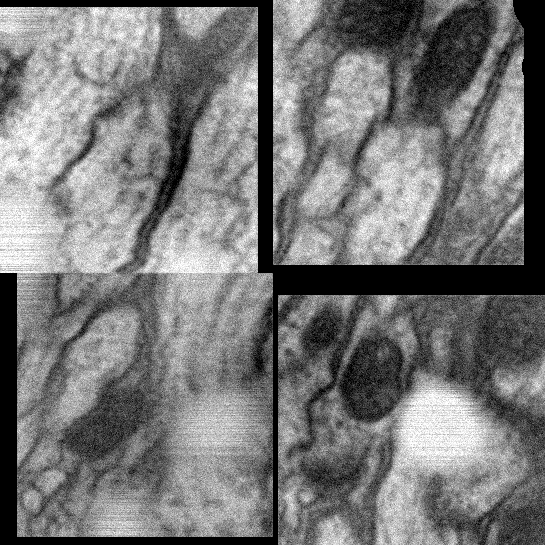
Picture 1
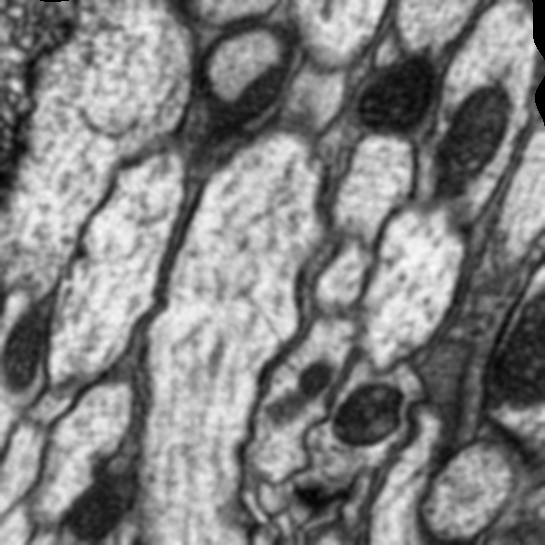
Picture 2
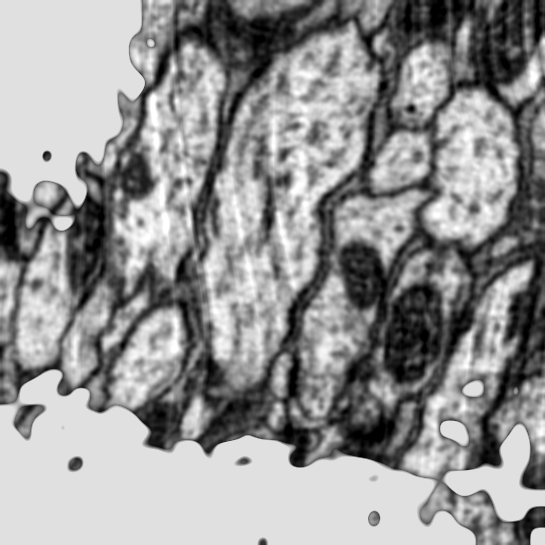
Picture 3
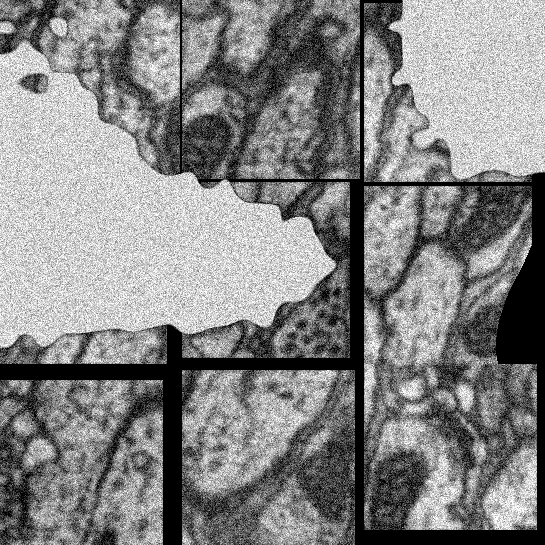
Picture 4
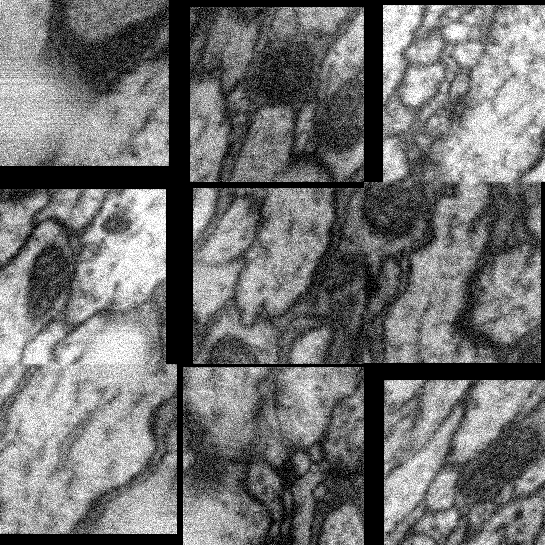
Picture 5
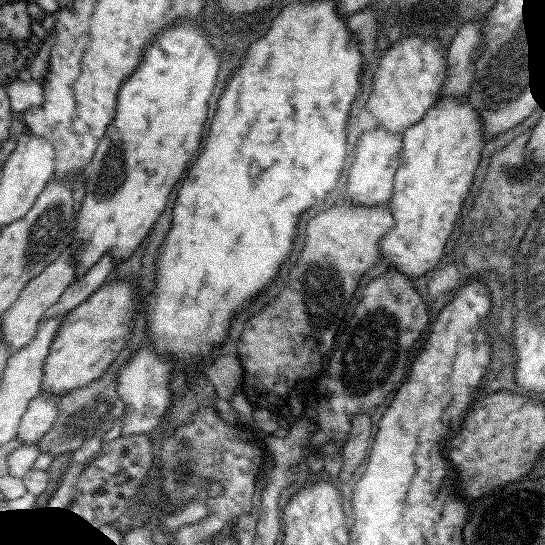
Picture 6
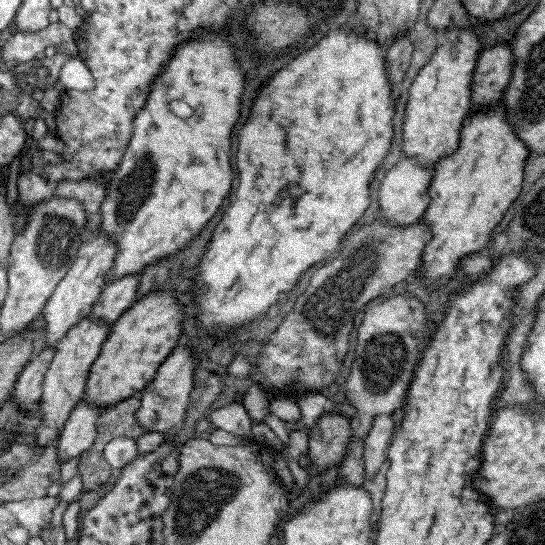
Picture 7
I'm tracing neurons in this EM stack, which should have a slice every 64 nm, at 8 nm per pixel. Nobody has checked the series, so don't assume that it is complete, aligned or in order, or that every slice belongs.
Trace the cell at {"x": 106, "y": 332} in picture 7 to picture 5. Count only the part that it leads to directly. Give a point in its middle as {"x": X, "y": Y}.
{"x": 404, "y": 490}

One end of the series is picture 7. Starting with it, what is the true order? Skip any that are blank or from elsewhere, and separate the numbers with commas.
7, 4, 6, 3, 5, 1, 2

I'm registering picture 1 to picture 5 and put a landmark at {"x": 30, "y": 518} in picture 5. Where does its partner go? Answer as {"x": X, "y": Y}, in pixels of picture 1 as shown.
{"x": 209, "y": 327}

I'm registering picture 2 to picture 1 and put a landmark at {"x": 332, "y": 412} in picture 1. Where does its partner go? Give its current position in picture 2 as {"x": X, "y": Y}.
{"x": 327, "y": 439}

